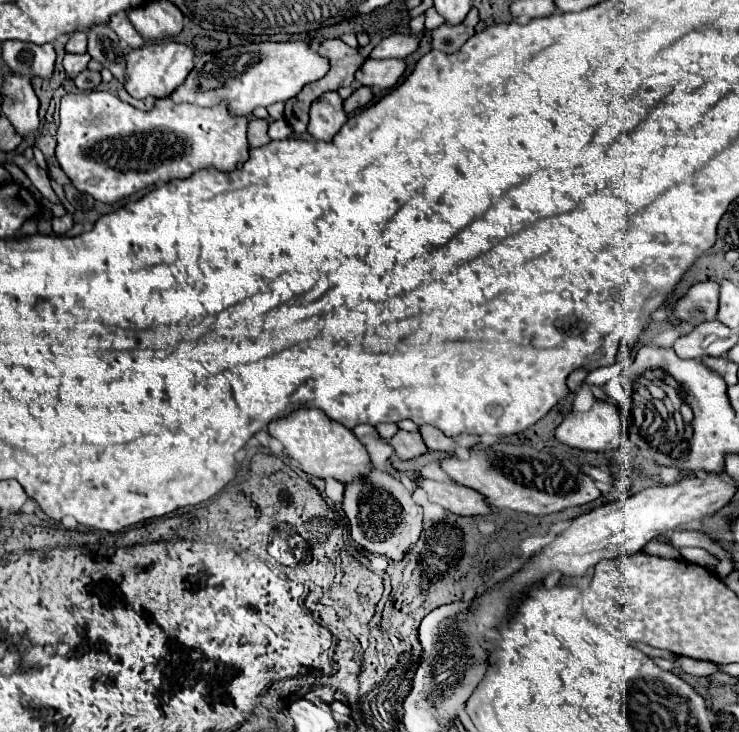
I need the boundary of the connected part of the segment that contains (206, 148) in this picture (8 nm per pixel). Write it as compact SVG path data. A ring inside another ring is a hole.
M95 90L95 92L85 92L85 94L65 94L61 98L59 116L61 116L61 124L59 124L57 136L55 136L57 138L55 154L57 154L57 160L59 160L61 168L71 178L71 182L73 182L73 186L77 190L81 190L85 194L91 194L95 200L105 202L105 204L119 202L119 200L135 194L137 190L143 190L143 188L153 186L153 184L165 184L165 182L169 182L173 178L185 180L185 178L193 176L195 172L199 172L203 168L215 168L215 170L221 170L221 172L233 172L235 168L239 168L243 162L249 160L249 144L247 144L249 118L247 116L231 116L227 104L223 104L223 102L219 102L215 108L203 108L203 106L197 106L197 104L175 104L171 98L163 98L163 100L157 100L149 112L143 112L143 110L137 110L131 104L119 100L117 94L111 94L111 92L105 92L105 90Z

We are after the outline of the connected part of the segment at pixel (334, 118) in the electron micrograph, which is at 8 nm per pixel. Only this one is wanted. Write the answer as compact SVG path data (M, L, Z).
M325 92L319 100L311 106L311 120L309 120L309 134L315 140L329 142L341 126L347 122L347 114L343 110L343 98L337 92Z

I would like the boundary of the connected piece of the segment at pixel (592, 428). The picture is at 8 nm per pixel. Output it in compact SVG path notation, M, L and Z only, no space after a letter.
M597 400L589 412L573 412L569 420L563 420L555 436L559 442L581 450L615 450L623 436L619 410L611 400Z

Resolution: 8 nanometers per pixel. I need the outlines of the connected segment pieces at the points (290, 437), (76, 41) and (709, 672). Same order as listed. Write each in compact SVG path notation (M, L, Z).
M299 408L287 418L273 420L267 424L267 432L277 438L283 446L287 456L299 462L301 470L307 474L315 474L319 478L335 478L343 484L359 480L367 476L371 460L365 450L365 446L355 438L351 430L347 430L343 424L331 420L327 414L323 414L319 408Z
M73 32L69 42L65 44L65 52L71 52L71 54L87 52L87 34L85 32Z
M679 658L675 664L681 666L681 670L691 676L713 676L719 672L717 664L705 662L705 660L695 660L695 658Z

